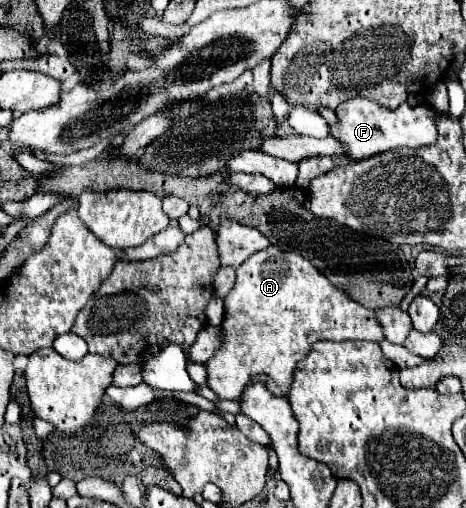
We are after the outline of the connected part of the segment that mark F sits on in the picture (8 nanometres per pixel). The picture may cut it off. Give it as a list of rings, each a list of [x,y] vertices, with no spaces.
[[[356,97],[348,99],[336,109],[338,115],[338,125],[330,127],[330,135],[340,139],[348,147],[348,157],[350,159],[362,159],[378,153],[386,153],[392,149],[408,147],[408,149],[418,149],[434,143],[438,139],[438,117],[450,115],[450,113],[440,113],[434,107],[428,107],[426,103],[420,103],[416,107],[410,107],[408,103],[402,103],[398,109],[386,109],[376,105],[374,101]]]

